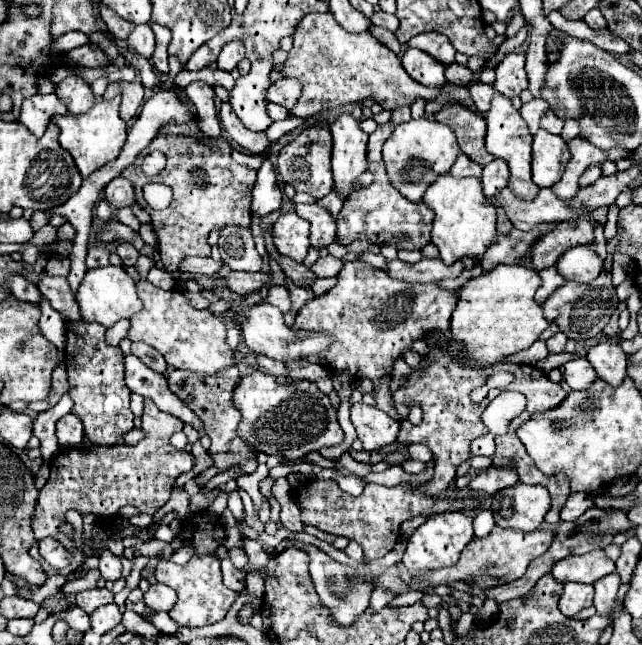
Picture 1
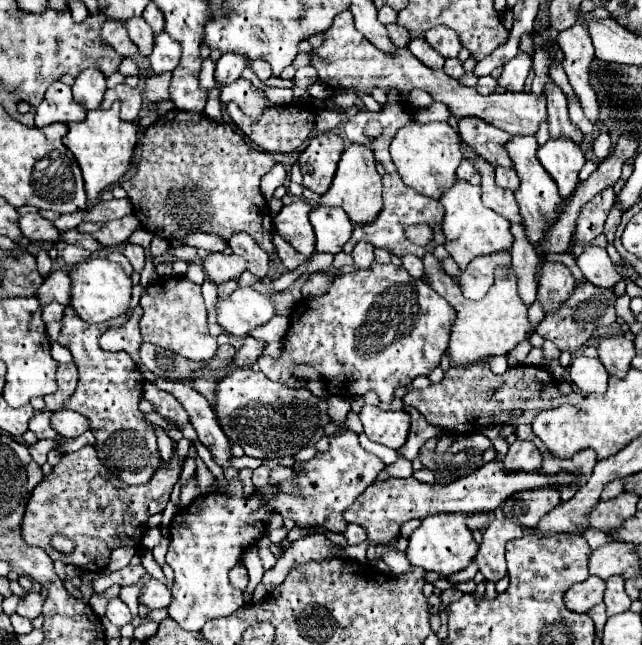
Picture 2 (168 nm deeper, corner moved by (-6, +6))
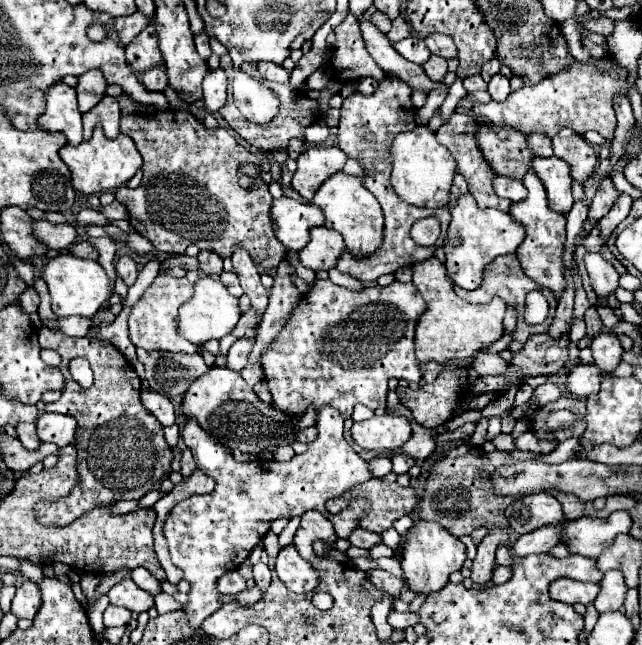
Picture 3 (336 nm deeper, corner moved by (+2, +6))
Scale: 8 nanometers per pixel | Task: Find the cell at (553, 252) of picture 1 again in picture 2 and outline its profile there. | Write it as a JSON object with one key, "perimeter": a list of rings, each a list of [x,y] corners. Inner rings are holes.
{"perimeter":[[[606,188],[600,194],[596,194],[590,202],[584,204],[584,208],[576,220],[576,230],[574,230],[570,248],[576,244],[588,246],[596,236],[602,234],[606,216],[612,208],[612,200],[614,200],[614,192],[612,192],[612,188]]]}

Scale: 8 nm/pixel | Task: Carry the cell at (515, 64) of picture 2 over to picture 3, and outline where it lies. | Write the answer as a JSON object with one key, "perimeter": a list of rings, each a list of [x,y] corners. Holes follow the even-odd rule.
{"perimeter":[[[502,74],[492,76],[492,80],[488,84],[488,92],[490,92],[492,100],[496,100],[496,102],[498,100],[506,100],[508,94],[510,94],[510,82],[508,82],[508,78],[504,78]]]}

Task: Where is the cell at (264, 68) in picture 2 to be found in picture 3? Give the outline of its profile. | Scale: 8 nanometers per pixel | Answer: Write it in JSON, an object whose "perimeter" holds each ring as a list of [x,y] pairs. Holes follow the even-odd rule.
{"perimeter":[[[260,62],[258,64],[258,72],[262,74],[262,78],[266,78],[268,82],[288,82],[290,80],[290,72],[282,66],[276,66],[276,64],[270,64],[270,62]]]}

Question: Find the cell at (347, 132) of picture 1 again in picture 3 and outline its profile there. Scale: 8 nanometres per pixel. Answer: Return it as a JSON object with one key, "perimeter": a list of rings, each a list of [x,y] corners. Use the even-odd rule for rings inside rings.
{"perimeter":[[[342,172],[330,176],[316,192],[312,204],[322,208],[326,216],[326,228],[332,228],[342,234],[346,242],[346,250],[352,252],[352,256],[370,256],[382,244],[382,236],[384,236],[382,208],[378,200],[362,186],[360,178],[346,176]]]}

